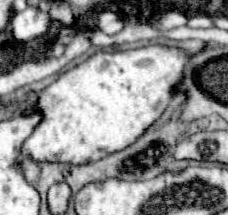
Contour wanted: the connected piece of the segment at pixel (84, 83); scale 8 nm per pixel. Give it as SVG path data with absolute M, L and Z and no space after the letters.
M142 46L132 50L96 52L86 62L70 68L68 72L60 74L52 84L48 84L38 94L38 102L34 108L22 110L22 114L30 114L34 110L42 114L42 120L22 146L22 158L34 162L64 162L72 166L84 166L128 148L166 110L188 58L188 54L180 54L176 48L170 46Z

